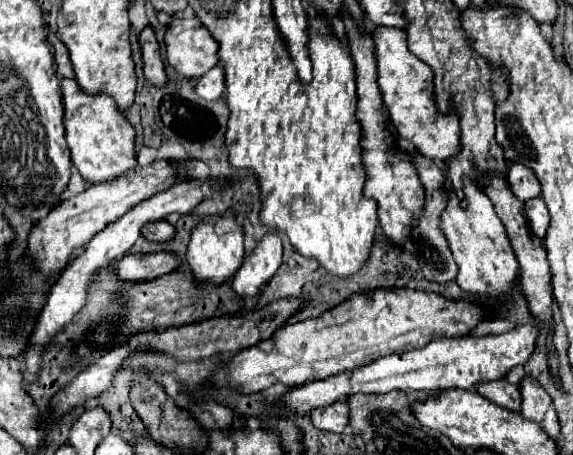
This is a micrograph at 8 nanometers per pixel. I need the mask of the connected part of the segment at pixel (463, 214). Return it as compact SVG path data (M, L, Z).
M463 181L463 183L465 183L463 189L465 189L467 205L461 207L451 185L445 183L449 201L441 213L441 231L445 233L449 249L459 265L459 273L457 273L455 281L459 283L459 287L463 291L473 293L473 295L487 295L487 297L507 295L515 275L519 273L519 265L517 265L515 253L511 249L509 237L505 233L501 219L497 217L489 197L485 193L479 193L479 189L475 189L475 185L471 185L471 181Z

